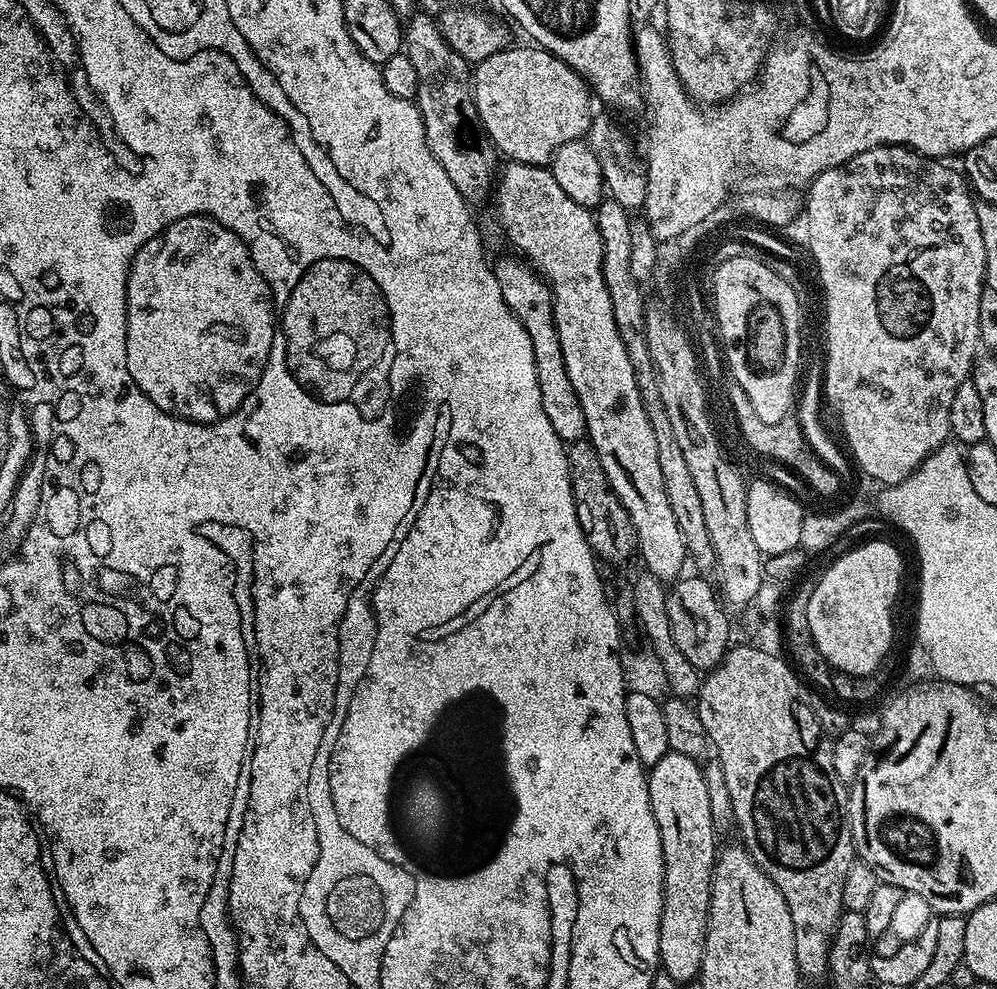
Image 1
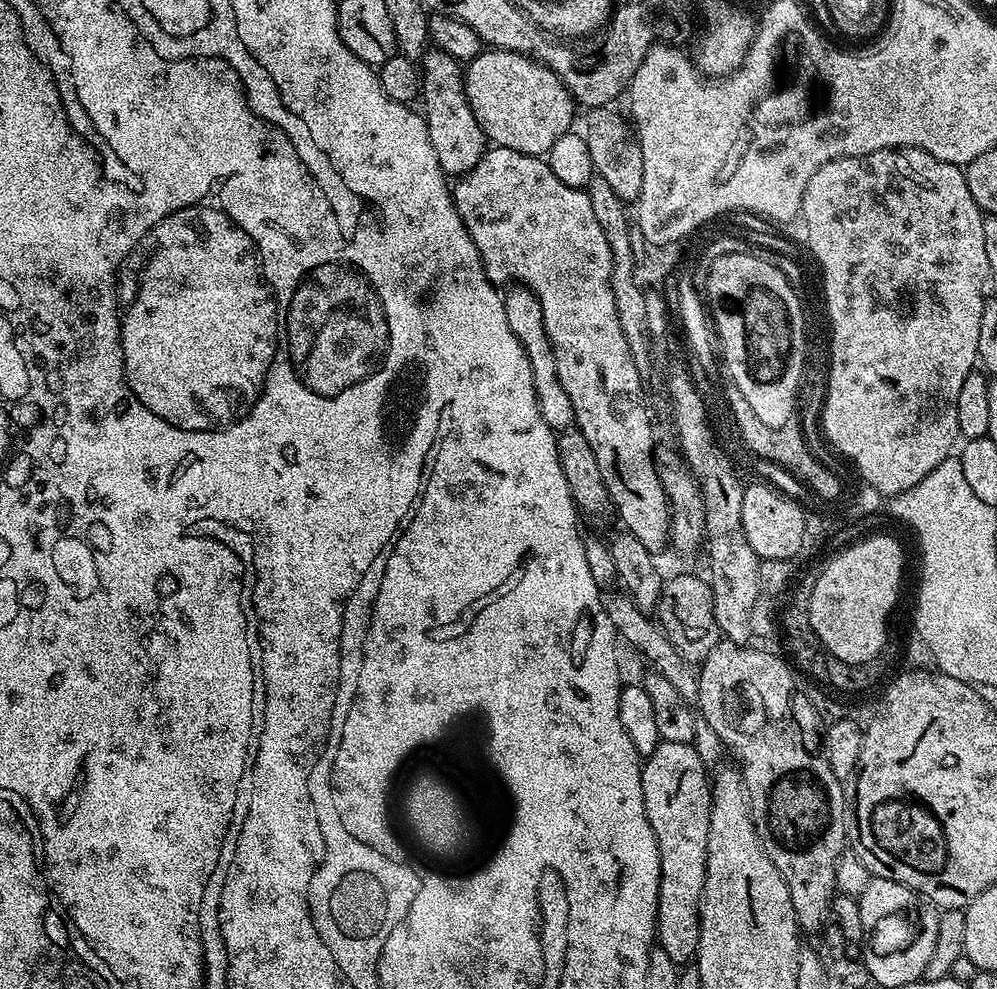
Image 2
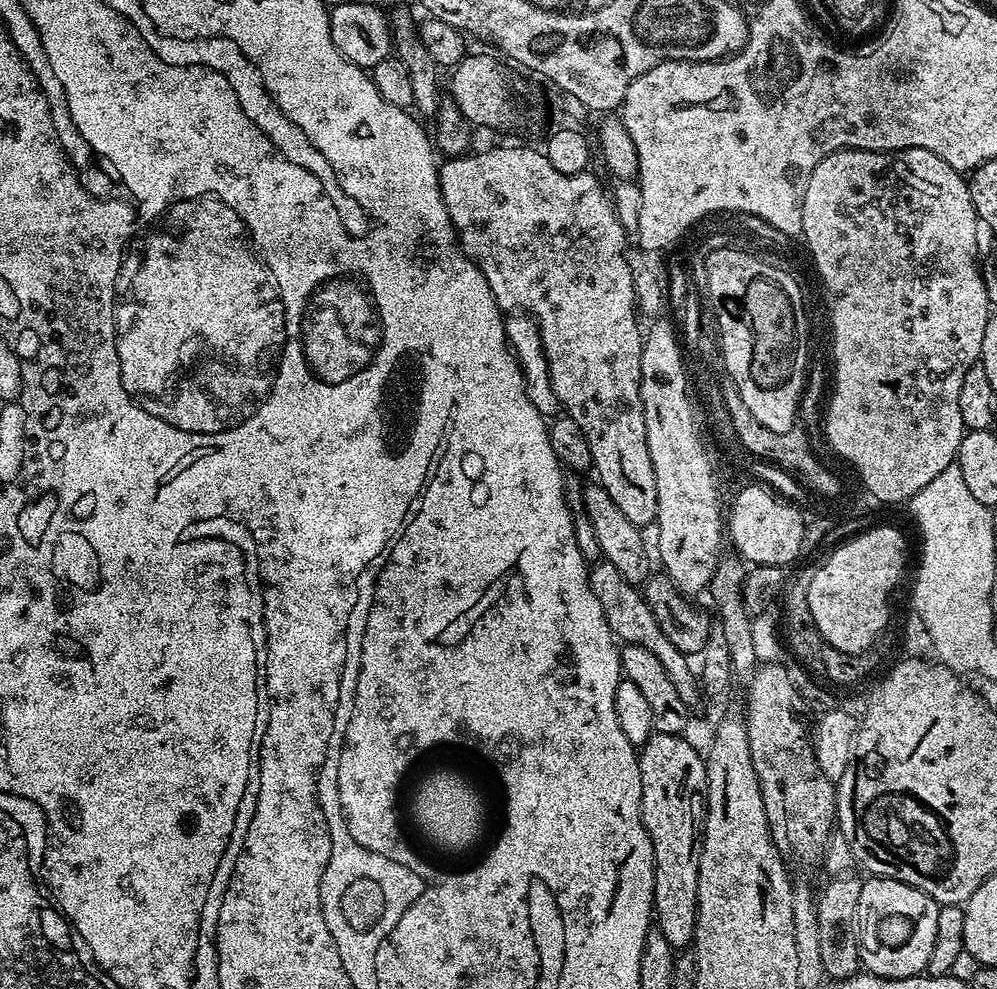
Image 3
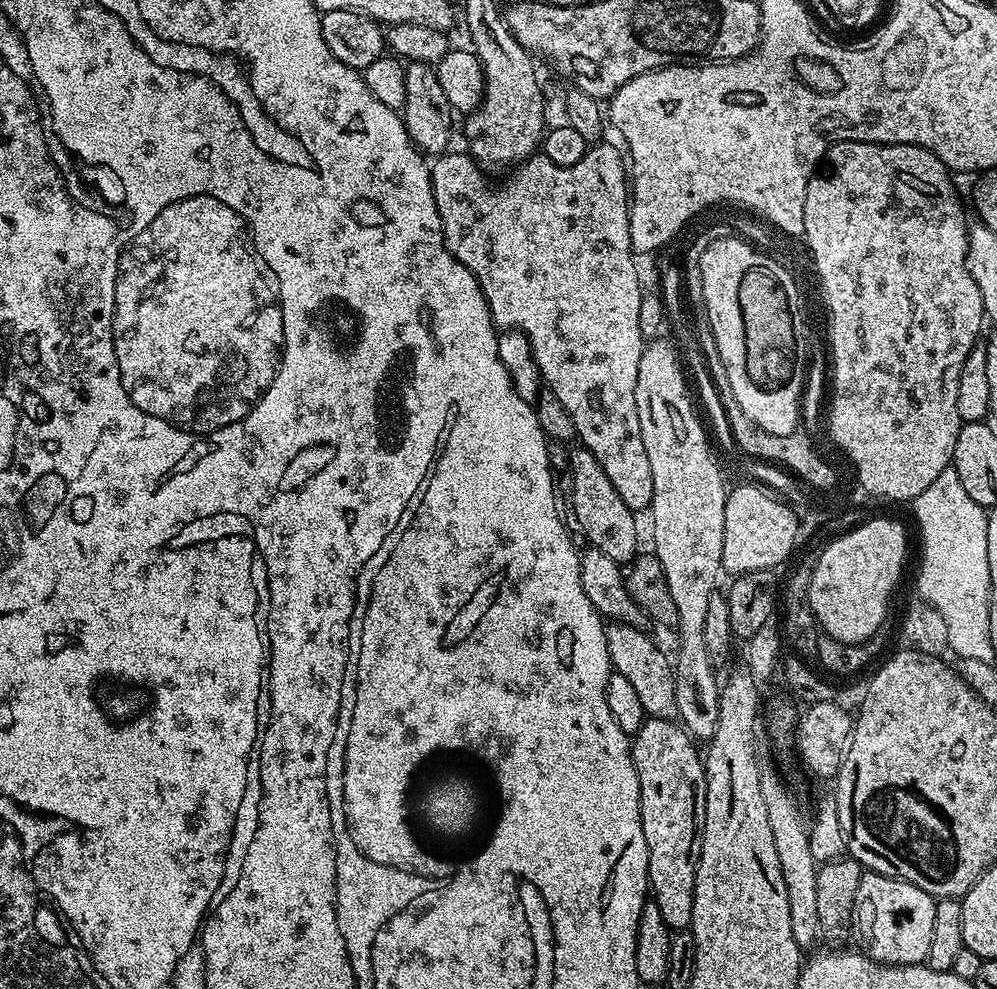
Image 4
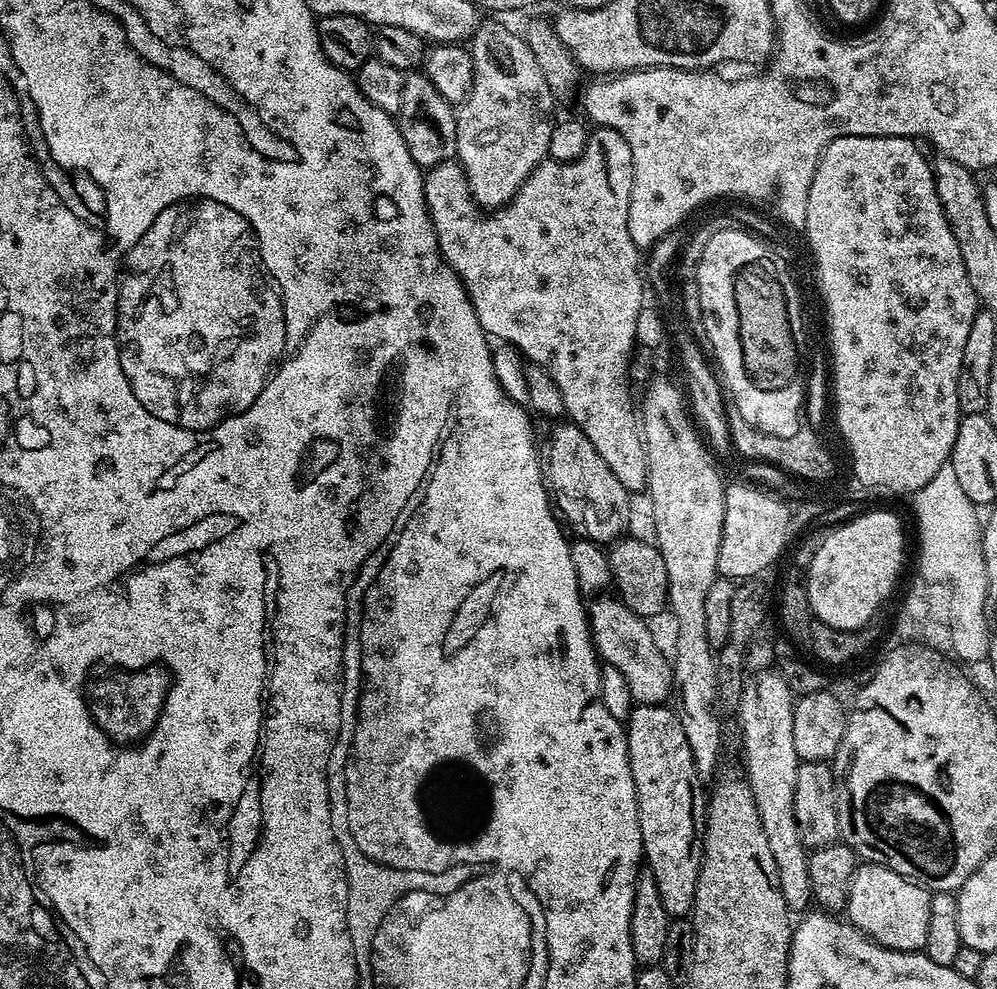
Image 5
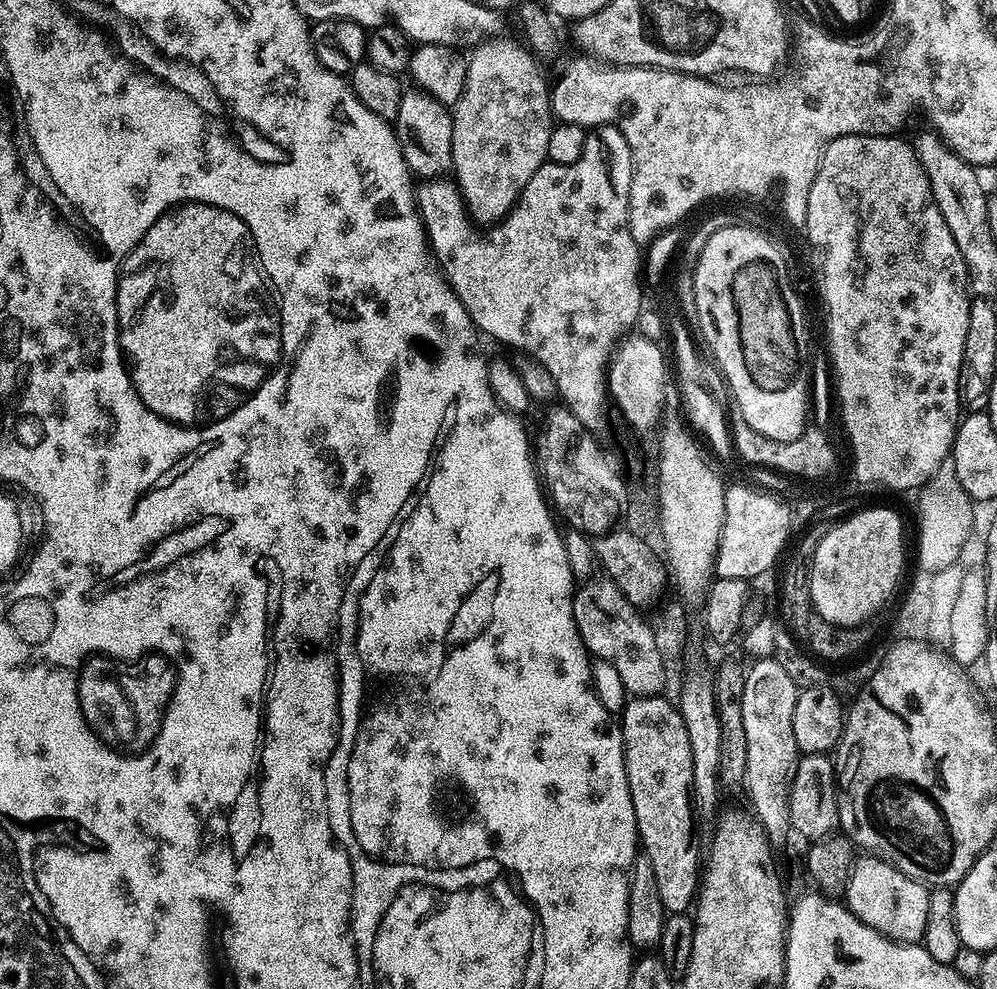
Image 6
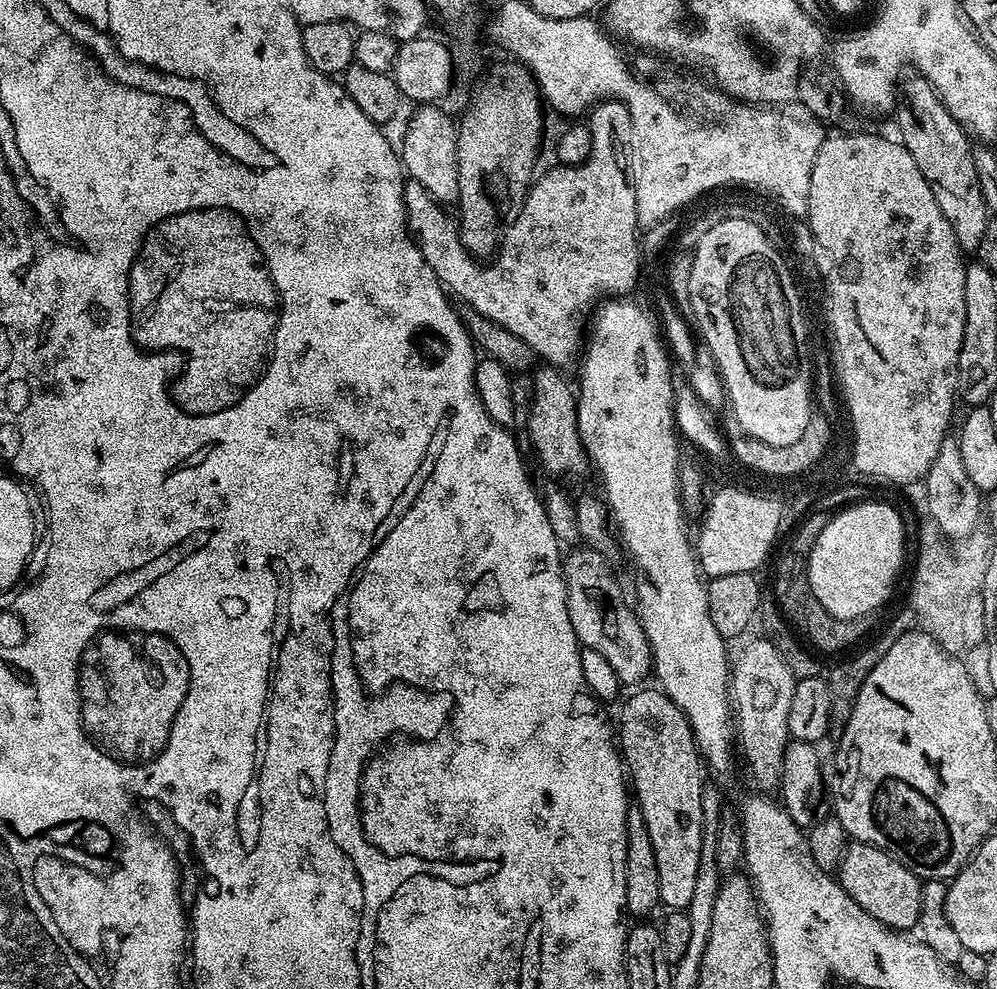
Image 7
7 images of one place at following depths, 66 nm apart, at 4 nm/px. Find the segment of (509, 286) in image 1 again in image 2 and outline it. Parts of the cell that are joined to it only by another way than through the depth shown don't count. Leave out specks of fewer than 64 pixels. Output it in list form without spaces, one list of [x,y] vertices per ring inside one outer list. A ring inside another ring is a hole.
[[[512,286],[503,293],[506,323],[514,336],[526,350],[526,358],[530,362],[530,374],[534,378],[534,394],[538,398],[538,410],[542,410],[542,418],[546,426],[559,434],[567,432],[576,423],[574,406],[570,406],[570,398],[558,382],[558,362],[554,362],[554,350],[550,338],[546,334],[546,322],[542,318],[542,306],[531,290],[523,286]]]

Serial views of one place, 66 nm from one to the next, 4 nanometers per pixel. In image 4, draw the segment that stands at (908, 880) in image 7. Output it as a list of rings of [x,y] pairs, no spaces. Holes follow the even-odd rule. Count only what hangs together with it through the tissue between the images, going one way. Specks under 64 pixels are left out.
[[[865,871],[858,882],[855,923],[864,927],[867,955],[879,964],[923,964],[930,950],[930,937],[934,934],[936,900],[926,890],[914,886],[897,876],[883,876]]]

